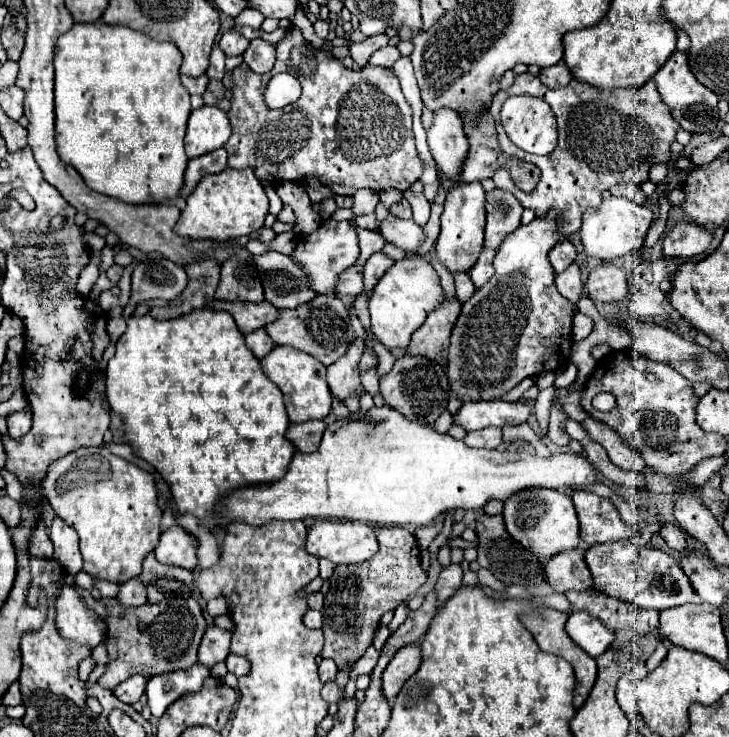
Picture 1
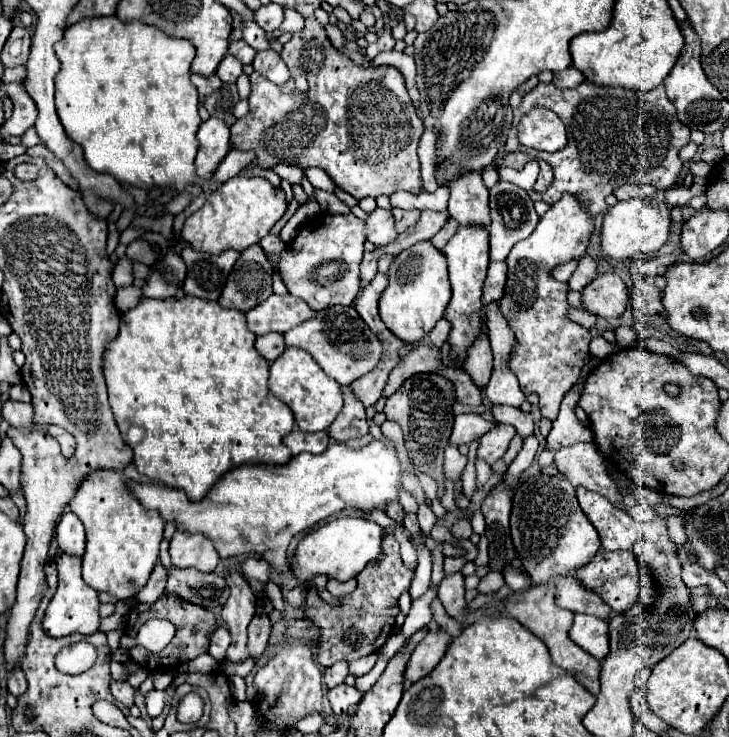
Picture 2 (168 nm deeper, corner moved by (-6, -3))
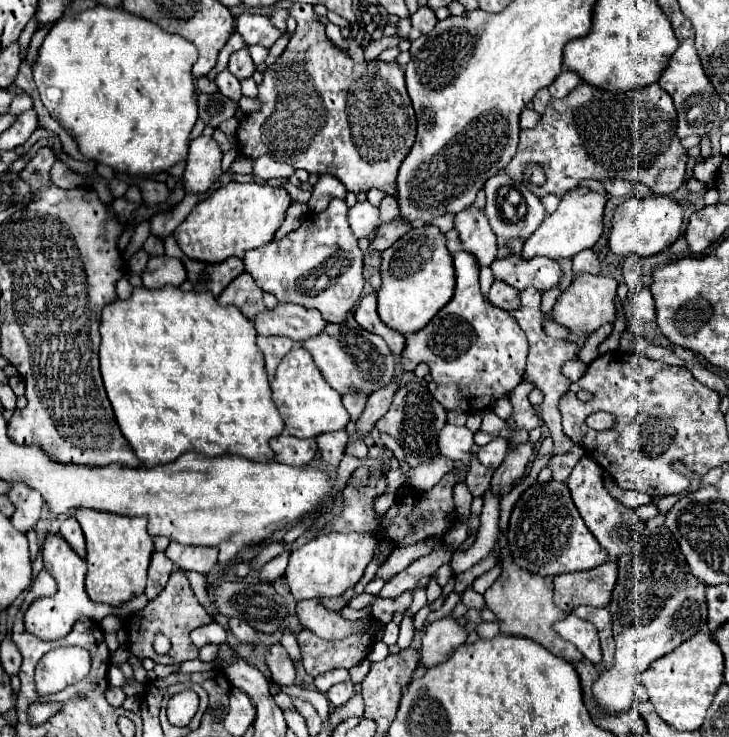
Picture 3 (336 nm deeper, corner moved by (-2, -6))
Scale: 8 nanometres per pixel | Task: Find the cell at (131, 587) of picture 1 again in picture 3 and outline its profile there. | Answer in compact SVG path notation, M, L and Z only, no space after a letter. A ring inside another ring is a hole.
M156 551L152 555L150 569L148 569L148 587L146 587L148 599L154 599L166 587L166 581L172 571L174 571L174 563L164 553Z

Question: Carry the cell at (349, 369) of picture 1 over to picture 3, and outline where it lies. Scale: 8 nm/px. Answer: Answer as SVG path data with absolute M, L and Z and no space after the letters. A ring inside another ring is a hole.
M334 431L334 433L322 433L316 437L318 443L318 451L322 455L322 459L332 465L338 467L340 459L344 457L344 449L348 443L348 433L346 431Z

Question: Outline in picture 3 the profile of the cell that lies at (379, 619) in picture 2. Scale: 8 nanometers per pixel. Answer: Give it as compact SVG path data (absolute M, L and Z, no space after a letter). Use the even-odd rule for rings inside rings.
M302 629L298 635L298 645L302 651L302 663L308 675L316 677L330 669L350 669L362 659L368 657L374 637L368 633L350 635L342 641L322 641L308 629Z

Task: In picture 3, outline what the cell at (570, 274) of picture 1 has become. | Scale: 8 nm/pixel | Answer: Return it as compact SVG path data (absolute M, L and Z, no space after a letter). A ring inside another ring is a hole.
M592 249L580 251L576 257L572 258L573 275L590 271L590 273L600 273L600 261Z

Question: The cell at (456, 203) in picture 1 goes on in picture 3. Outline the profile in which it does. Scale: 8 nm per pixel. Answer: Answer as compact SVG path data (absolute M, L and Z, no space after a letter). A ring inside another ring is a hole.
M460 251L454 255L454 267L456 267L456 293L450 299L450 303L440 309L432 321L416 331L414 335L406 337L406 345L402 351L402 369L414 371L418 363L426 363L430 367L430 375L434 383L438 385L434 391L434 399L446 409L446 411L464 411L464 413L476 413L486 411L494 401L508 399L514 391L514 387L524 379L526 369L526 357L528 357L528 341L522 333L516 319L502 309L496 309L490 301L484 299L480 293L478 283L478 265L474 257L466 251Z

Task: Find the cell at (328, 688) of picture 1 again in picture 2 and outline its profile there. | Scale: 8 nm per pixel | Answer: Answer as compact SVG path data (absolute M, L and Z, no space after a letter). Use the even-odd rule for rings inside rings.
M340 684L340 686L334 686L328 690L328 700L330 700L332 712L338 716L350 712L362 700L362 696L364 694L360 690L356 690L354 686L348 686L348 684Z

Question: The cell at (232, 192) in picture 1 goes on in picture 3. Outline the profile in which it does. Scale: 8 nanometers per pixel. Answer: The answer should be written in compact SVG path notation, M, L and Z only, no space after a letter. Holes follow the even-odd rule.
M228 183L198 203L190 215L176 227L174 237L188 259L202 263L222 263L228 257L244 259L244 253L262 247L274 239L274 233L286 217L292 199L282 187L258 183Z

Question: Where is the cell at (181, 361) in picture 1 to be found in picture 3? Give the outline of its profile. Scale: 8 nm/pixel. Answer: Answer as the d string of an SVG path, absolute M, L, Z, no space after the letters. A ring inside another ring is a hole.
M134 287L128 299L116 299L102 309L100 335L100 369L106 395L122 435L144 467L174 461L186 451L204 453L208 457L232 453L258 463L274 459L268 441L284 431L284 421L272 401L264 355L256 345L254 323L234 305L218 305L210 291L194 293L182 291L180 287Z

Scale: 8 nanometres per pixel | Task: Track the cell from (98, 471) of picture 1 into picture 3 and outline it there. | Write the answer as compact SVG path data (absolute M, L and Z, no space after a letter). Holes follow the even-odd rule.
M78 509L76 519L82 525L88 547L88 573L86 593L92 601L108 603L112 607L128 603L146 589L146 571L154 553L152 537L146 531L148 519L144 517L122 517L114 513L100 513L94 509Z

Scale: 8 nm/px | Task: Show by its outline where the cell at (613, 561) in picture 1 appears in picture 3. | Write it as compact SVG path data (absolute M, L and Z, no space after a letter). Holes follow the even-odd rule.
M608 561L592 571L556 575L554 577L554 603L566 611L572 611L580 605L608 607L616 573L618 573L616 563Z

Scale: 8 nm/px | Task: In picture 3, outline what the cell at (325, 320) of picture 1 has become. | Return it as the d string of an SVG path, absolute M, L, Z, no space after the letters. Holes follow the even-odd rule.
M348 317L348 325L334 325L328 323L328 327L318 335L312 337L310 341L302 343L304 349L308 349L318 365L318 369L322 371L324 379L330 383L332 389L336 389L340 395L352 393L352 391L360 391L366 395L372 395L374 391L386 387L392 383L394 377L394 355L390 353L386 341L378 335L368 333L366 329L362 329L354 317Z

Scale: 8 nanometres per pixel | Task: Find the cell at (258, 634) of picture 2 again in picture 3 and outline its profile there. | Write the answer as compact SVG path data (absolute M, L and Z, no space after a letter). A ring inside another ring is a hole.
M230 619L230 629L240 641L254 641L256 639L256 631L242 619Z

